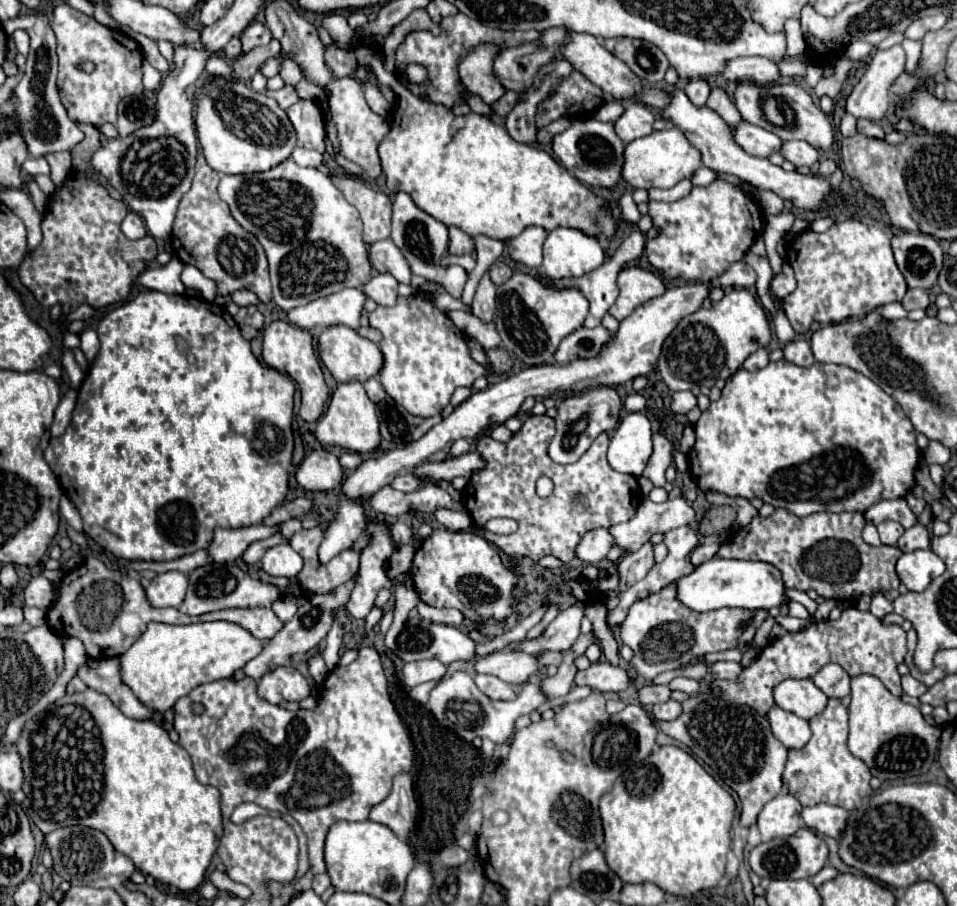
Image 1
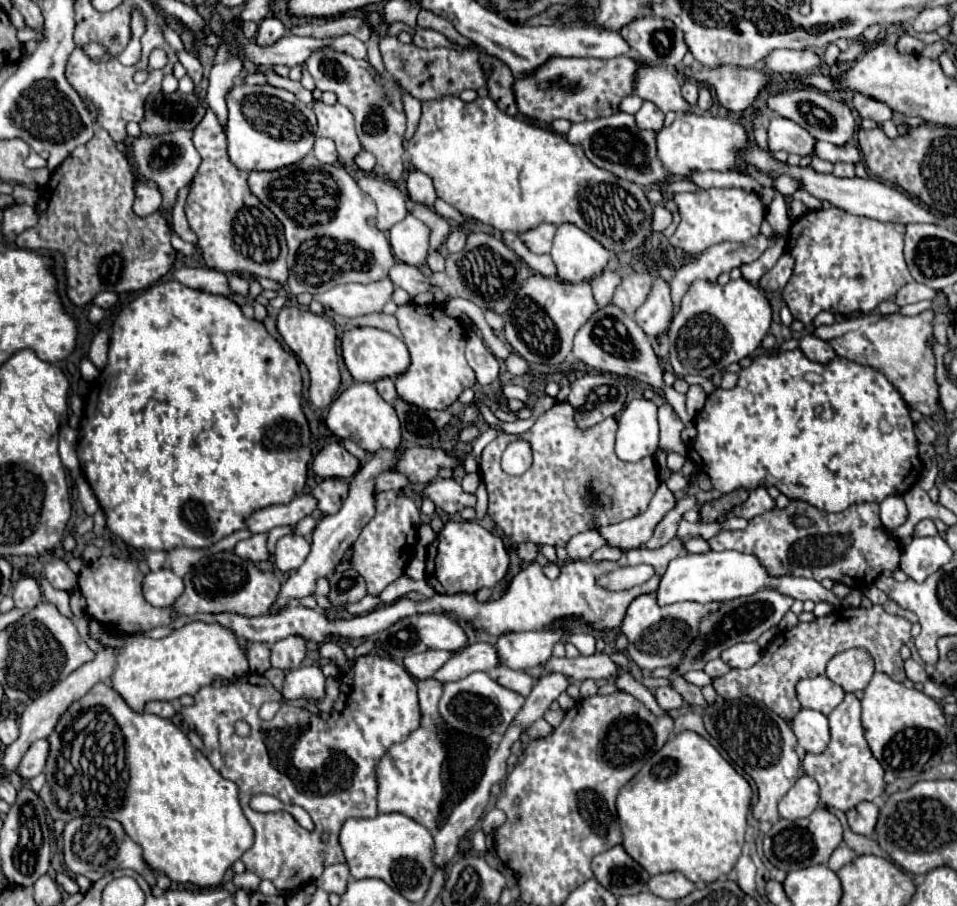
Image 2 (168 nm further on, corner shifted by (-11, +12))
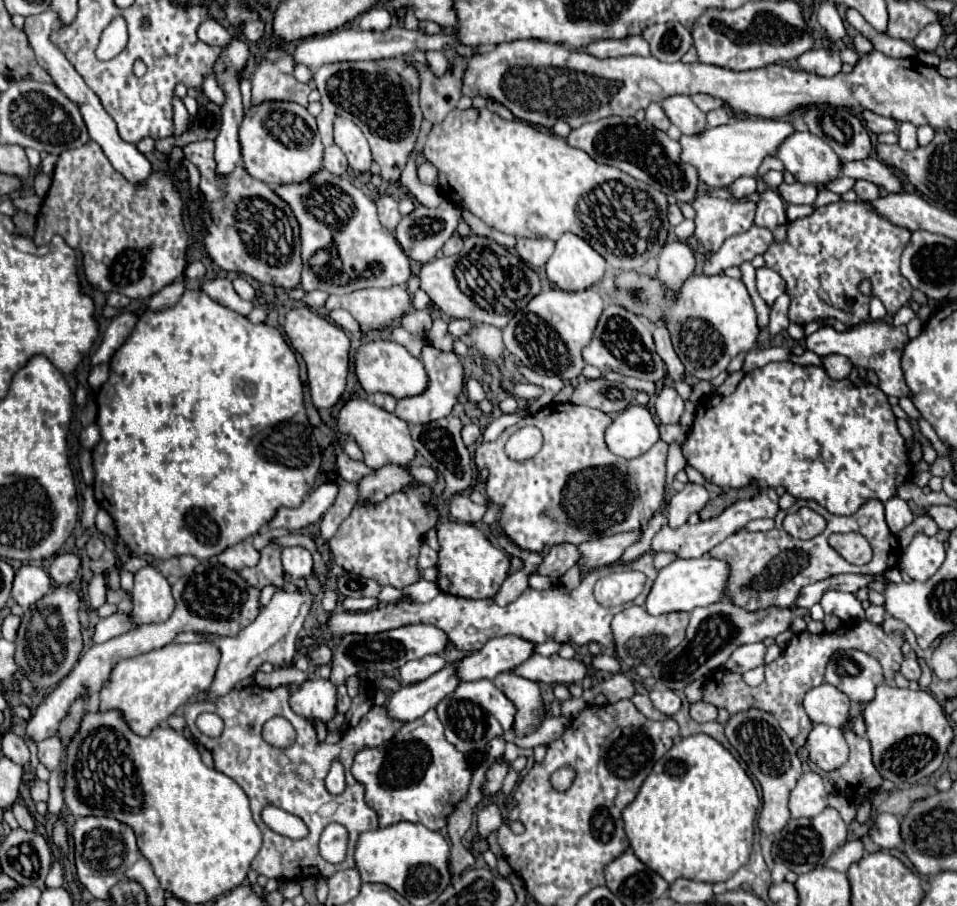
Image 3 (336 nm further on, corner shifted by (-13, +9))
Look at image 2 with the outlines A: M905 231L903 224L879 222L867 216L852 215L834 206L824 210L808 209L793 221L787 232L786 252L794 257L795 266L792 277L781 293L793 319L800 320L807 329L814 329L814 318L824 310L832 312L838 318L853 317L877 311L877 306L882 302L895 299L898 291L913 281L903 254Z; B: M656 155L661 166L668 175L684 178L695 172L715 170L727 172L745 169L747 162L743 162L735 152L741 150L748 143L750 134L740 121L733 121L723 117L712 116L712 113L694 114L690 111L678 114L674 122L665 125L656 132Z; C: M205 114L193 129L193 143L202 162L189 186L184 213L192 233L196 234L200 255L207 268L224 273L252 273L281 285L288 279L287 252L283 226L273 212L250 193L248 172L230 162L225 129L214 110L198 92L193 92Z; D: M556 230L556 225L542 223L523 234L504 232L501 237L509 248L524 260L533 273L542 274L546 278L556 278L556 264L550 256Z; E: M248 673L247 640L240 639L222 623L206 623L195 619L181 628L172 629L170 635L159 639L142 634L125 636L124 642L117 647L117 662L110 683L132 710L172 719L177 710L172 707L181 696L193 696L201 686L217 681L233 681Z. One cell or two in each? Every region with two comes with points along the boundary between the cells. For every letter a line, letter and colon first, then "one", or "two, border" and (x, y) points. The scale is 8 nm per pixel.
A: one
B: one
C: one
D: two, border (519, 235), (519, 239), (534, 253), (549, 253)
E: two, border (174, 702), (150, 700), (143, 707), (143, 710)

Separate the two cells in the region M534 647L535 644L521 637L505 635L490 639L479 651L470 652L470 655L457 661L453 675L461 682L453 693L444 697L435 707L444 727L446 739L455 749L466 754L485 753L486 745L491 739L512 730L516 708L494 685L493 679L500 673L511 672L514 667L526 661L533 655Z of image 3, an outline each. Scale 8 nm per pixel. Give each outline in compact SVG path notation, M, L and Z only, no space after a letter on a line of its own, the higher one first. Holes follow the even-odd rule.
M495 637L479 651L457 661L453 675L459 681L493 680L500 673L511 672L533 655L535 644L521 637Z
M493 680L460 682L453 693L444 697L436 705L435 711L442 722L448 743L466 754L471 752L485 753L486 745L491 739L512 730L516 714L516 708L512 701L494 685Z

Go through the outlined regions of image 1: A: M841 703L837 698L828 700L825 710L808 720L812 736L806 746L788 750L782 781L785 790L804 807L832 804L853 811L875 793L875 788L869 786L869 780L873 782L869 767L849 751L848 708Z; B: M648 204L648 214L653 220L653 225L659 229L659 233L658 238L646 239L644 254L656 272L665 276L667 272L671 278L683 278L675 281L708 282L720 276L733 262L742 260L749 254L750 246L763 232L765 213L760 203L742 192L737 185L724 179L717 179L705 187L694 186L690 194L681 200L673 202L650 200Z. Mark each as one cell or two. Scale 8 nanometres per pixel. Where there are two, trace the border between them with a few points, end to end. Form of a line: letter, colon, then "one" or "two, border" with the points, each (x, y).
A: one
B: one

